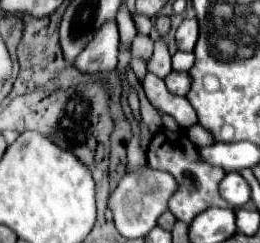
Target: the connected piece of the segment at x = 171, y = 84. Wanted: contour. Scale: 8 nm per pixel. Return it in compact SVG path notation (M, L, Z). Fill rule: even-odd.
M171 71L165 79L165 85L167 89L173 93L173 95L185 95L191 87L191 79L187 73L177 73L177 71Z

